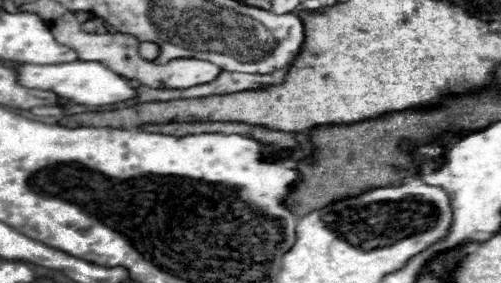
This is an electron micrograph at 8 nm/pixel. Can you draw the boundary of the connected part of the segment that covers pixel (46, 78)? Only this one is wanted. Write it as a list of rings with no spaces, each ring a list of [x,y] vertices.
[[[73,61],[63,65],[19,65],[17,73],[21,75],[21,83],[25,83],[25,87],[47,91],[51,89],[63,101],[73,101],[89,107],[107,107],[137,97],[137,87],[127,77],[117,75],[115,71],[97,61]]]

